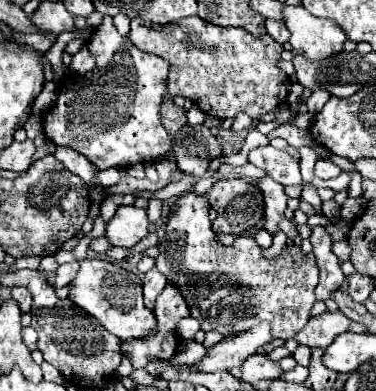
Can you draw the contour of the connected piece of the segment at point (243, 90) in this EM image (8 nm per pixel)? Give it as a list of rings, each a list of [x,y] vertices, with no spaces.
[[[186,17],[178,23],[174,23],[174,29],[168,27],[148,27],[140,23],[138,19],[132,21],[130,29],[130,41],[146,53],[158,55],[170,63],[170,75],[168,75],[168,93],[182,95],[184,99],[190,99],[202,113],[218,119],[236,117],[238,113],[248,113],[252,119],[264,113],[272,113],[278,105],[286,103],[286,97],[290,93],[290,77],[278,67],[280,53],[284,51],[280,43],[276,43],[270,35],[254,37],[242,27],[216,27],[200,17]]]

